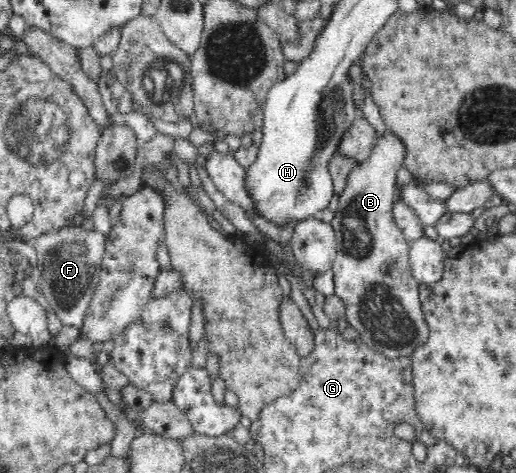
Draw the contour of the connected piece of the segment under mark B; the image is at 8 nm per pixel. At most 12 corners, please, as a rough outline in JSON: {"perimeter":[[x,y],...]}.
{"perimeter":[[386,130],[331,221],[334,294],[366,346],[429,337],[394,223],[405,146]]}

